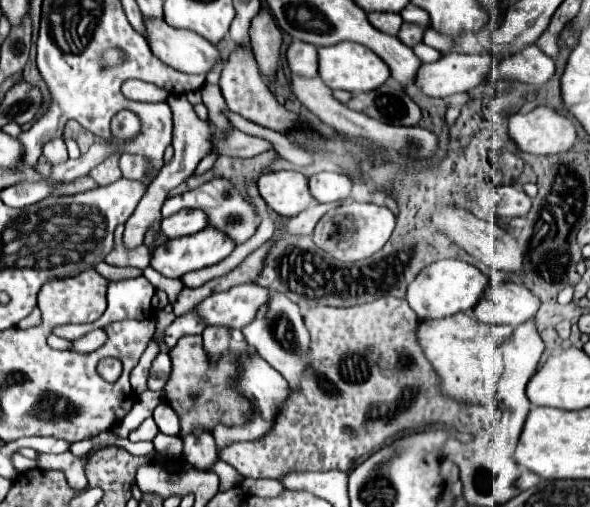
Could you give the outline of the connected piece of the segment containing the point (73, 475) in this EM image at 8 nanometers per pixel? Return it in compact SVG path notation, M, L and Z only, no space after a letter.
M65 452L65 454L39 454L37 456L37 466L39 468L45 468L45 470L47 468L63 470L67 474L69 484L75 490L83 490L87 486L87 478L83 474L83 462L85 460L87 460L87 456L77 458L71 452Z

